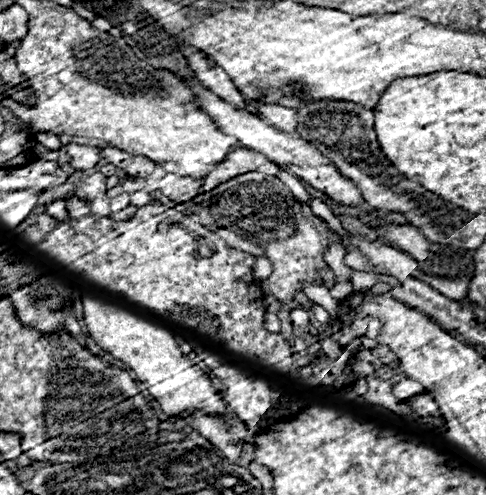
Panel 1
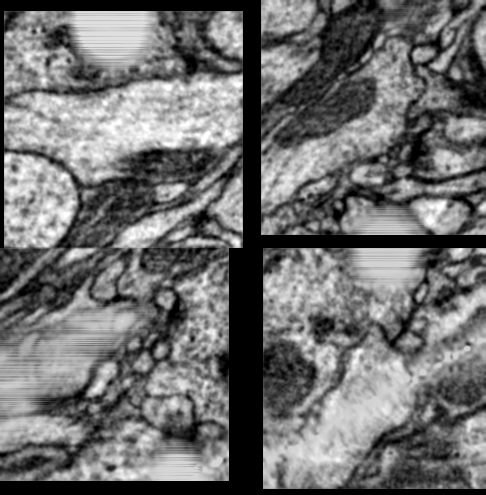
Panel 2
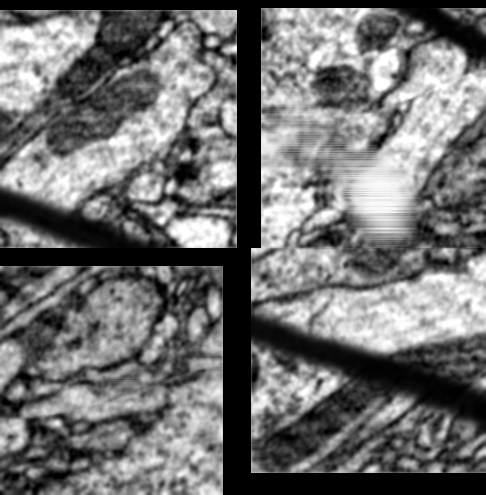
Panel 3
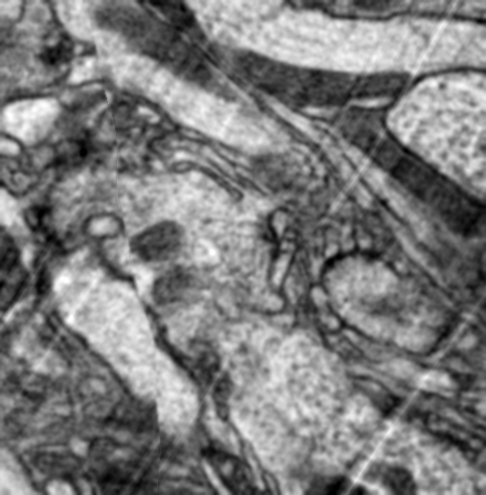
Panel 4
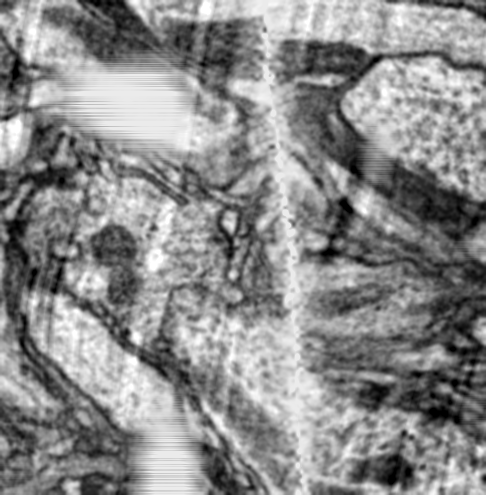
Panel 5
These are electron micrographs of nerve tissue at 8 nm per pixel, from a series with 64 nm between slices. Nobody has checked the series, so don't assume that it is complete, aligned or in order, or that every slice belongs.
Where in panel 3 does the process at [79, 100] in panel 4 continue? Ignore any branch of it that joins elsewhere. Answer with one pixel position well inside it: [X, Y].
[166, 211]

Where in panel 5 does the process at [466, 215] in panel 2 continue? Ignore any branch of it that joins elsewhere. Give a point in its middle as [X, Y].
[5, 143]

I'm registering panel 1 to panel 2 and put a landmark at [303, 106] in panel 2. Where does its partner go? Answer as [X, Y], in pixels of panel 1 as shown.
[155, 63]

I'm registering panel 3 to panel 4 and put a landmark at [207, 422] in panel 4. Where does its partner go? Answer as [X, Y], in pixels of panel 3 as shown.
[338, 212]

